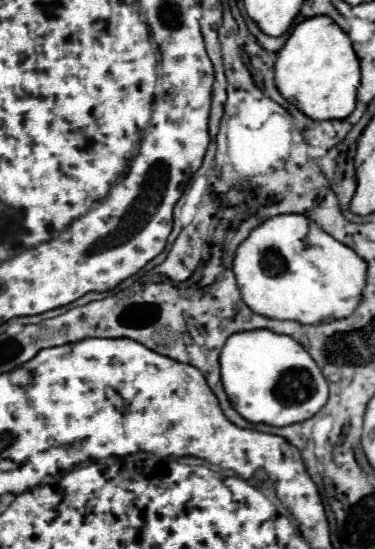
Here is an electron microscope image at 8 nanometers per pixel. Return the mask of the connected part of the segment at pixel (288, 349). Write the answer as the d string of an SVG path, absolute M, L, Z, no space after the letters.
M271 330L237 332L225 342L219 362L233 408L253 424L291 426L313 418L329 400L327 380L319 366L291 336Z

